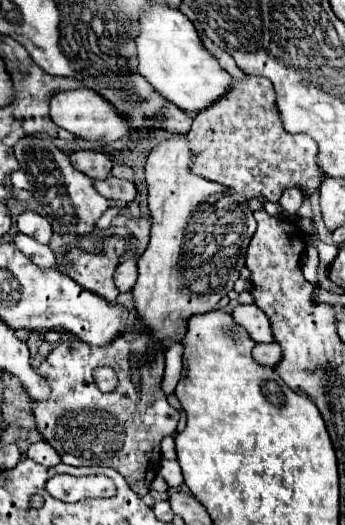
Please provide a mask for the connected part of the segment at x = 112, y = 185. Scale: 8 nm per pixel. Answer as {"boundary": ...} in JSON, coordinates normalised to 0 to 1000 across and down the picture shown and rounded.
{"boundary":[[[351,339],[270,343],[270,354],[293,373],[304,373],[316,381],[351,381],[357,389],[374,389],[397,370],[391,354],[374,343],[351,343]]]}

